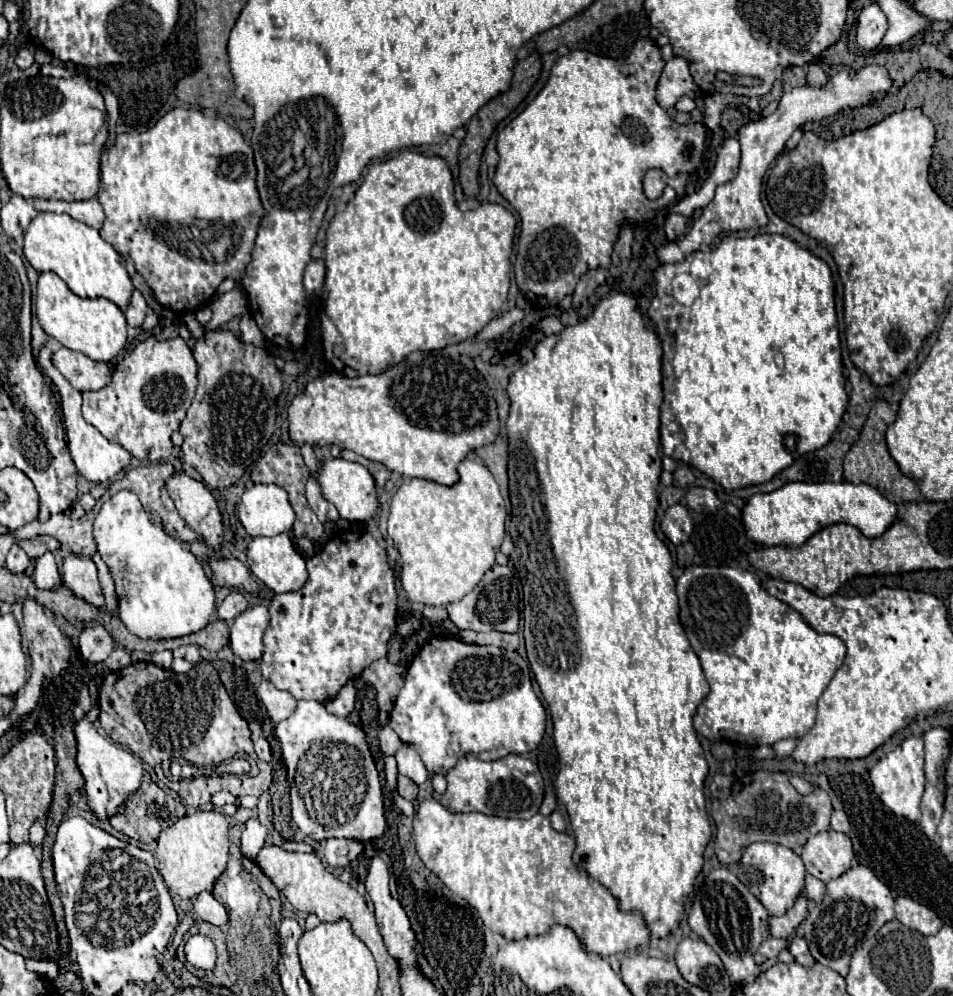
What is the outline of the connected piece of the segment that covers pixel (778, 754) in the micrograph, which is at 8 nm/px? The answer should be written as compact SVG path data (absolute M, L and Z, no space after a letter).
M788 738L788 740L778 740L778 742L772 746L772 750L774 750L774 758L778 758L778 760L788 758L788 756L792 754L794 746L796 746L796 740L792 740L792 738Z

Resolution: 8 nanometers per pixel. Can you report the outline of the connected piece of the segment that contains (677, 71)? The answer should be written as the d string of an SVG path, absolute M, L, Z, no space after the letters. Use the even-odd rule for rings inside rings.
M674 56L672 60L668 60L656 88L658 104L664 110L668 110L676 102L674 108L678 112L692 112L696 108L692 98L698 98L698 96L702 96L702 92L692 80L692 74L688 70L688 60L680 56ZM682 96L690 96L690 98L682 98Z

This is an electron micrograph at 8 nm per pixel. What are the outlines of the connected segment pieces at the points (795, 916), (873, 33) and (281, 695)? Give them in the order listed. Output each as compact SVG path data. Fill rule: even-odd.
M800 894L796 904L784 916L772 916L768 920L770 934L774 938L788 938L788 936L792 936L796 932L798 924L806 918L806 912L808 912L808 898L804 894Z
M874 2L866 6L858 18L858 28L856 28L856 40L858 46L864 50L876 50L888 30L888 20L880 6Z
M262 682L256 690L258 698L262 700L262 704L266 706L268 710L268 716L272 718L272 722L280 722L284 718L288 718L292 714L292 710L296 708L296 700L284 692L284 690L278 690L274 688L270 682Z

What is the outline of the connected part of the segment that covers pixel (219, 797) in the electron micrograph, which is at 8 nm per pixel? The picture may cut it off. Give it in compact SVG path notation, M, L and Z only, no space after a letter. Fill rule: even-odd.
M224 790L214 794L211 798L211 803L217 807L223 807L226 804L235 804L236 801L237 799L235 796Z

